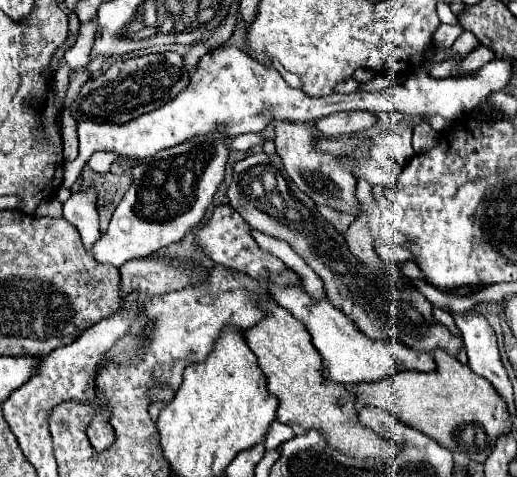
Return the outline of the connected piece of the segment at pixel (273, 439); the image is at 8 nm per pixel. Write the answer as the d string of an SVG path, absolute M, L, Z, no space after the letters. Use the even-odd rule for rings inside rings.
M273 420L273 424L269 426L269 432L267 432L267 438L265 438L265 448L273 450L273 448L281 446L285 440L289 440L293 436L295 434L287 424L281 424L279 420Z

